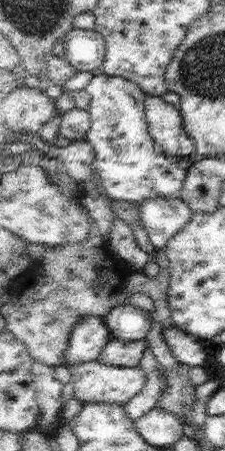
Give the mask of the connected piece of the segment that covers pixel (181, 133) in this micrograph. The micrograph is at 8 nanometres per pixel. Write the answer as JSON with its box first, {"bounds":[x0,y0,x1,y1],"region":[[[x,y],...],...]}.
{"bounds":[147,93,198,161],"region":[[[147,93],[147,114],[150,122],[150,129],[155,141],[163,149],[163,152],[171,158],[182,161],[183,158],[190,159],[196,155],[198,147],[193,142],[189,131],[185,128],[184,112],[181,107],[167,100],[167,97]]]}

